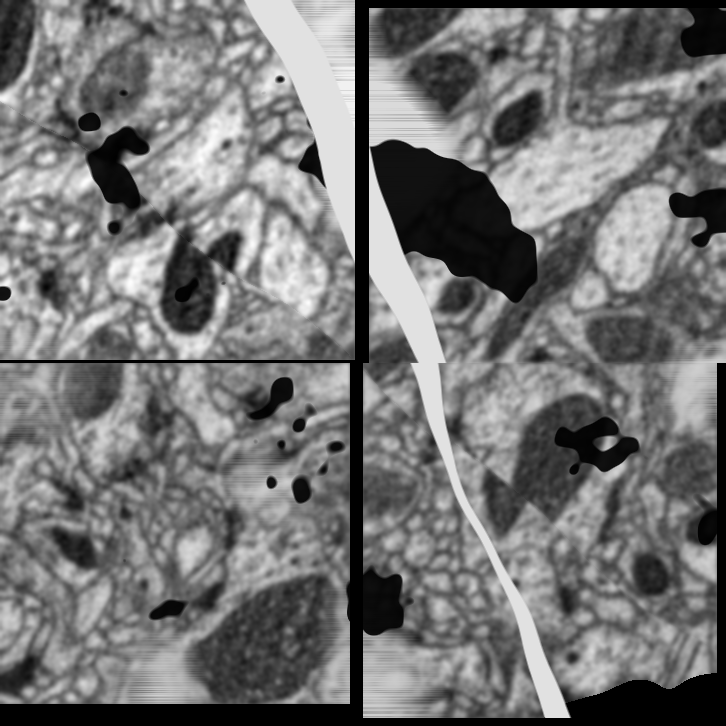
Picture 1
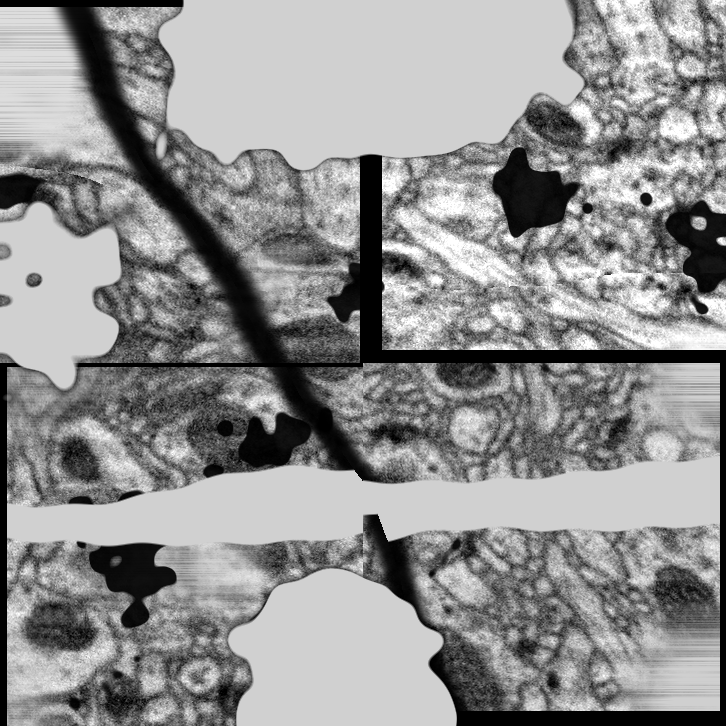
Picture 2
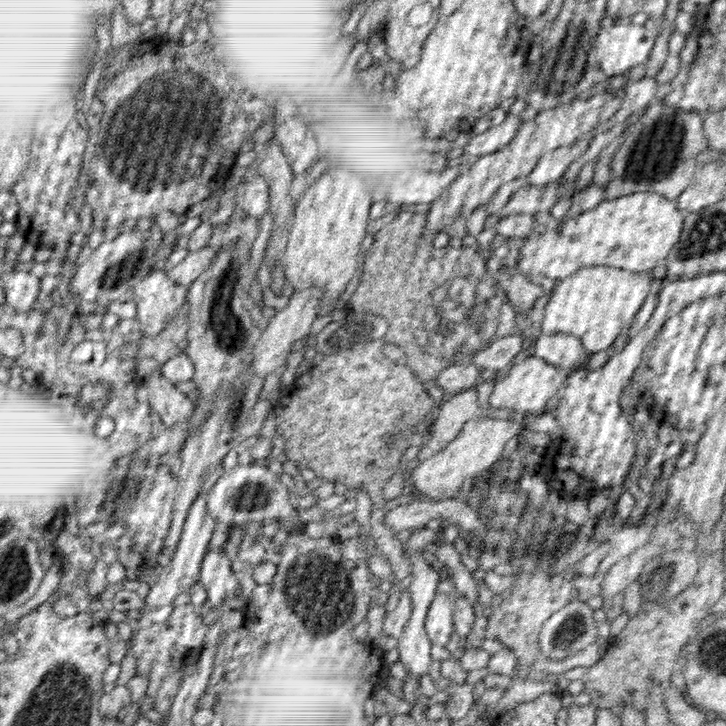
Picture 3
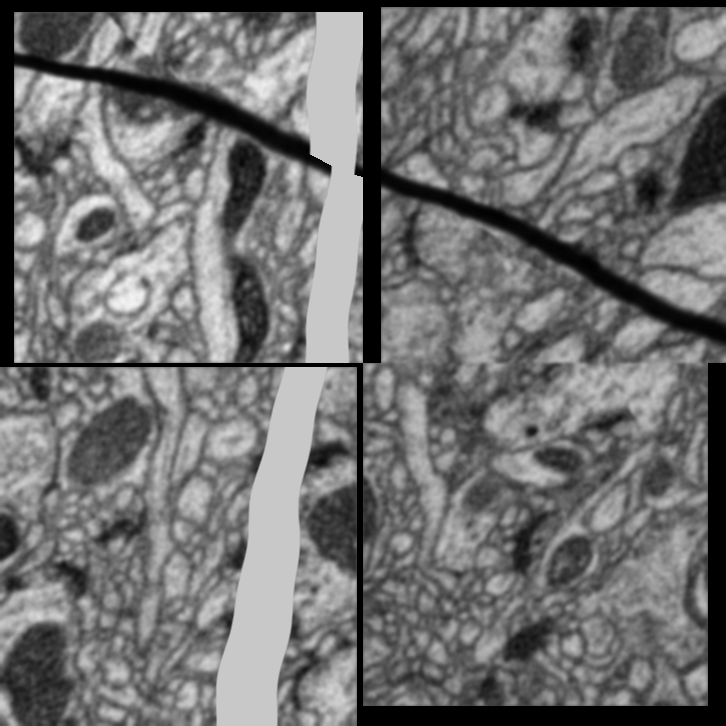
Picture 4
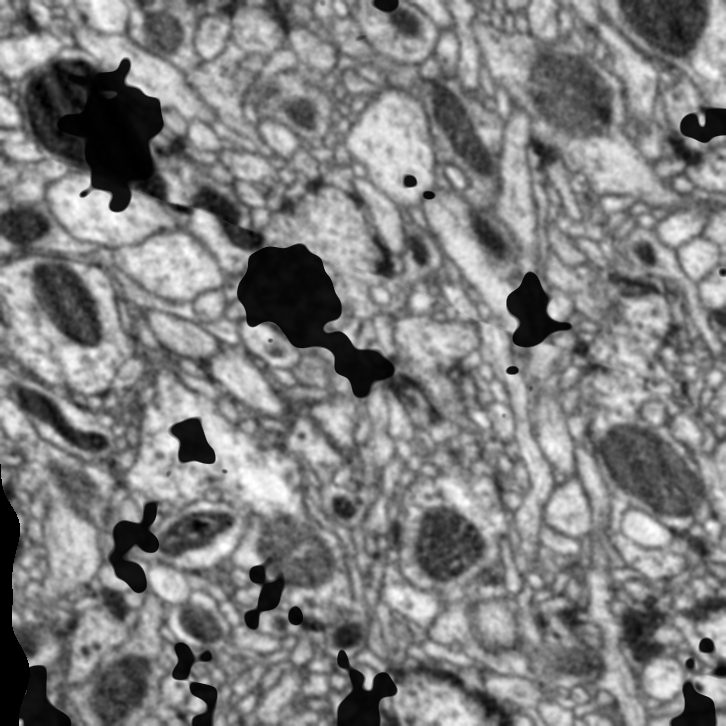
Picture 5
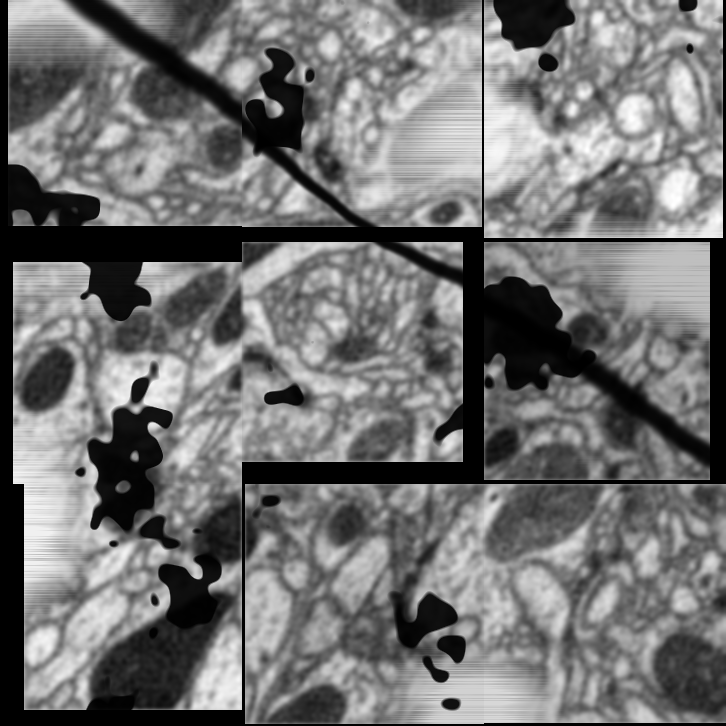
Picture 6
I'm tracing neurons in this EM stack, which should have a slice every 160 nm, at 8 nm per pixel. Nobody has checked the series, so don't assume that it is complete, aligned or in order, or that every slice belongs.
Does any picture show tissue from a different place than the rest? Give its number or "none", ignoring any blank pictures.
none

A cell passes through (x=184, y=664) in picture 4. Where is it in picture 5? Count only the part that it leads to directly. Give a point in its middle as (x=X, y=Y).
(x=523, y=691)

